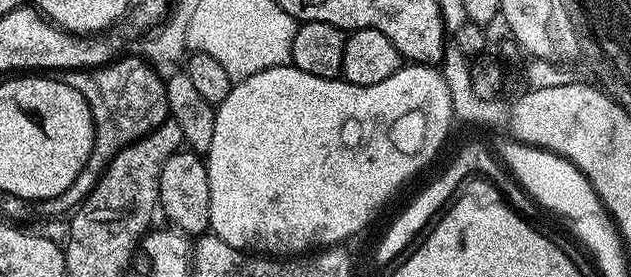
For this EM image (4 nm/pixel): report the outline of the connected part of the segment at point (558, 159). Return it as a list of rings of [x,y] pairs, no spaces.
[[[509,142],[502,148],[500,160],[508,169],[510,176],[517,181],[536,203],[539,209],[547,208],[558,216],[563,216],[567,222],[593,219],[594,216],[607,216],[607,211],[602,200],[588,182],[588,178],[572,162],[554,152],[546,152],[533,144]]]

